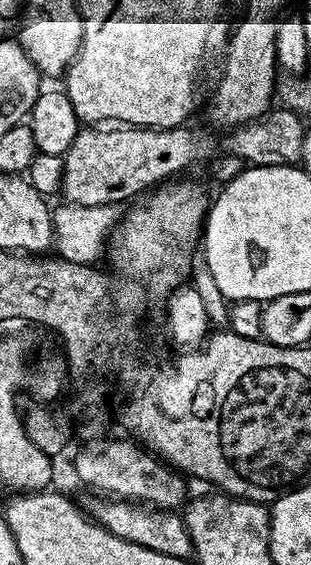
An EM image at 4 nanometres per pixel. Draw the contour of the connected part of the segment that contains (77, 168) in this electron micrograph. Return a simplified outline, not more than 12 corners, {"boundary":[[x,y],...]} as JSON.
{"boundary":[[82,128],[63,201],[121,204],[208,164],[210,131]]}

